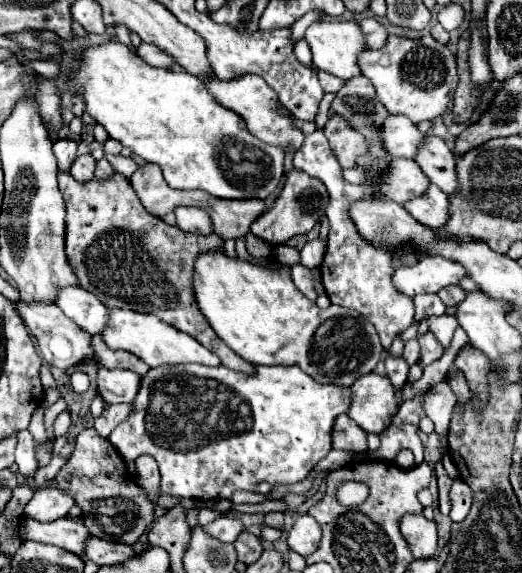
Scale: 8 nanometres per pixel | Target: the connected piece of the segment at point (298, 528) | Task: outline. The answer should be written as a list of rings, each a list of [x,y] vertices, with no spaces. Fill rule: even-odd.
[[[309,514],[297,518],[297,522],[291,528],[289,538],[287,538],[291,550],[301,556],[313,554],[319,548],[319,540],[321,540],[321,526]]]

